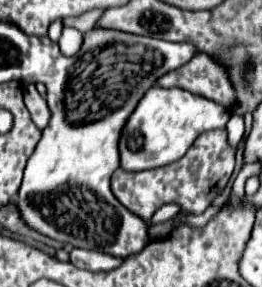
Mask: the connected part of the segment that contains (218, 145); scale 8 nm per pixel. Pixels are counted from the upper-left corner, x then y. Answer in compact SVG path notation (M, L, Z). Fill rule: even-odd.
M208 131L202 133L192 149L176 161L166 167L158 169L148 169L148 171L138 171L138 173L128 173L124 169L116 169L112 175L112 193L116 199L134 215L150 223L150 217L166 203L180 203L186 213L204 213L206 207L214 201L216 195L220 195L228 185L236 169L236 151L228 145L226 141L226 131Z

